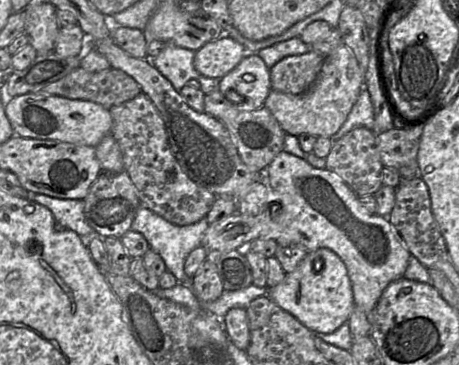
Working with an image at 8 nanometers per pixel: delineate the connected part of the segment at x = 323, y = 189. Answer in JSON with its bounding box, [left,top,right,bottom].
[201,151,410,314]

